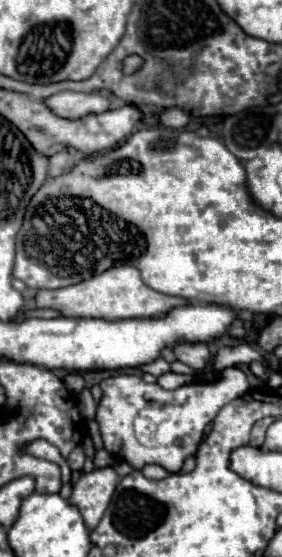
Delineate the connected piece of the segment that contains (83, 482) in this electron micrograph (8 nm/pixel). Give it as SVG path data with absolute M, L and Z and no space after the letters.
M107 466L107 468L95 468L95 470L83 474L77 480L77 484L73 486L69 504L79 508L89 530L93 530L99 524L113 492L115 492L117 480L119 480L119 476L115 474L115 470Z

